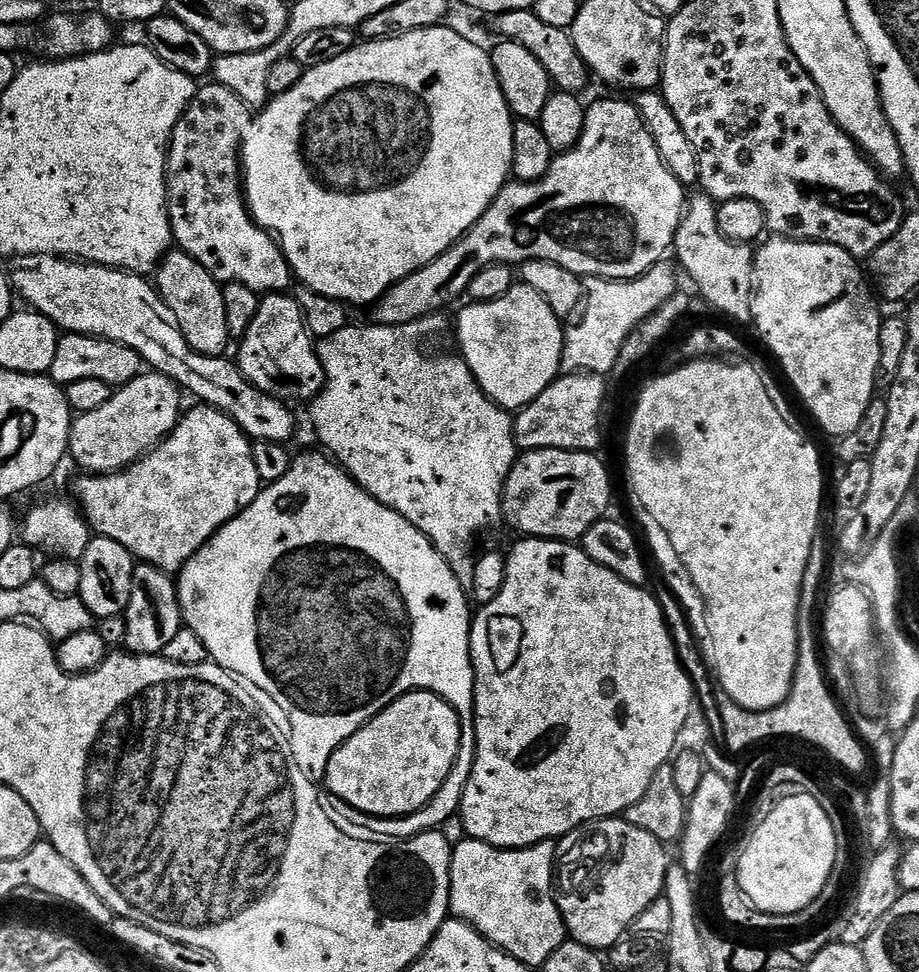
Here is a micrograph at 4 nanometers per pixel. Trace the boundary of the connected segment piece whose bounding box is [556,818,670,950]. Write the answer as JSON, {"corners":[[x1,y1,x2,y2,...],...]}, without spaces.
{"corners":[[609,818,607,820,592,820,591,828,604,828,612,840,608,840,608,864,600,868,585,889,580,892,572,892,571,895,563,895,556,898,556,905,560,916,564,920,565,933,571,939,578,941,582,946,597,950,610,950,615,944,620,943,629,935,628,927,651,906,657,899,661,899,670,857,669,849,654,834,646,834,646,830,638,830,638,826,630,826,627,818]]}

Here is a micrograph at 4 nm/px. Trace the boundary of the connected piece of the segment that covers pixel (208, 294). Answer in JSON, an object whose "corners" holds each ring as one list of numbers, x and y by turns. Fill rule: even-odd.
{"corners":[[179,250,169,251,155,269,154,287,160,294,163,307,182,330,186,342,195,352,207,356,224,356,230,337,226,326,226,302,220,281,215,280,190,254],[172,311,172,312,171,312]]}

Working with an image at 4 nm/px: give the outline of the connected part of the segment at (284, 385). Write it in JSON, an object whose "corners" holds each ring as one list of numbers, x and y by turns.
{"corners":[[282,292,261,295,258,314,254,314,254,322,250,322,250,330,246,330,239,344,239,370,258,390,285,402,311,402,320,395,324,388,324,367,295,295]]}

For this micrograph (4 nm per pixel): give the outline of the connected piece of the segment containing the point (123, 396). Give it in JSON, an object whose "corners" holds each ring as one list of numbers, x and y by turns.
{"corners":[[148,370,135,376,124,387,113,391,106,406,98,406,98,410,90,410,90,414,79,414,73,419,68,439,71,459,76,459,88,474,123,472,176,429,182,415,180,396,180,385,163,372]]}

